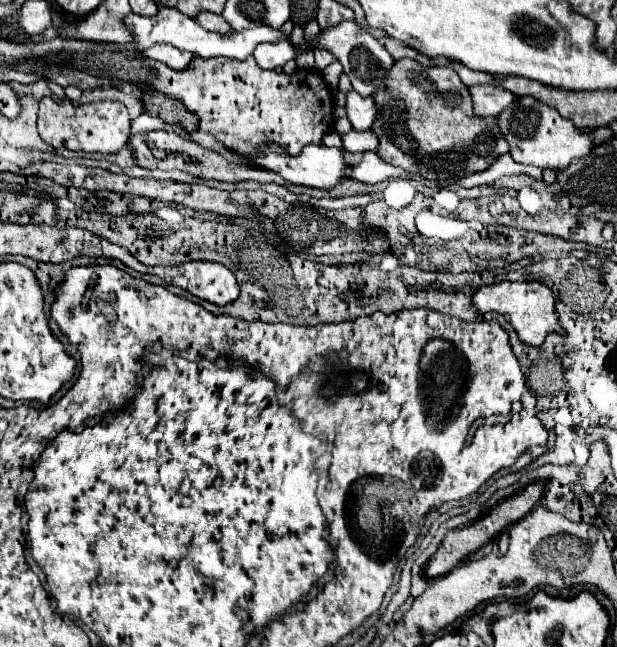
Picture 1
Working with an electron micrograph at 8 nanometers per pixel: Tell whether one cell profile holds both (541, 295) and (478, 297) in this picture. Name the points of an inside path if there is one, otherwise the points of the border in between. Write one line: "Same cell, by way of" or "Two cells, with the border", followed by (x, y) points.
Same cell, by way of (533, 299)

